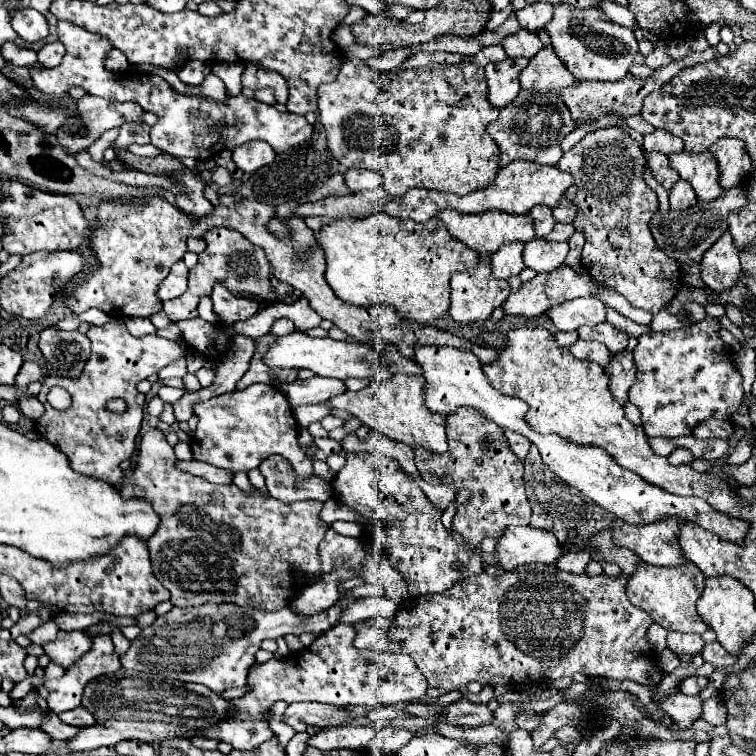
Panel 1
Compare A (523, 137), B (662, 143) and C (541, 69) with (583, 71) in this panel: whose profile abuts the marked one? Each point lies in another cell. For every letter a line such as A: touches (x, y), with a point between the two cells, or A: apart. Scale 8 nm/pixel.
A: apart
B: apart
C: touches (563, 63)

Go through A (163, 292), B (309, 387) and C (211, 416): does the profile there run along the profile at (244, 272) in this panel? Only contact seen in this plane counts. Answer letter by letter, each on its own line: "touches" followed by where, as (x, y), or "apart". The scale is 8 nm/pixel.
A: touches (183, 293)
B: apart
C: apart

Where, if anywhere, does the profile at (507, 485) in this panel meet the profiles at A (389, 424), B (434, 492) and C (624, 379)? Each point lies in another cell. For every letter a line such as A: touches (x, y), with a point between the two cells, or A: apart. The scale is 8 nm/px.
A: touches (446, 439)
B: touches (440, 484)
C: apart

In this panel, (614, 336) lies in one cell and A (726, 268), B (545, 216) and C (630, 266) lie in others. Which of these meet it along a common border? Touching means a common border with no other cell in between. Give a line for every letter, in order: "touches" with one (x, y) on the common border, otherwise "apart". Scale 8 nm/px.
A: apart
B: apart
C: apart

